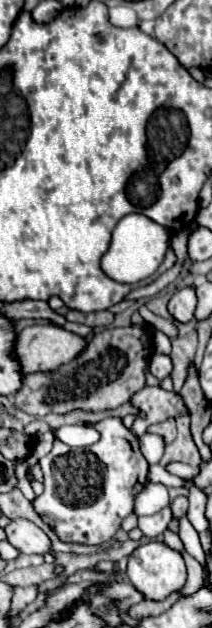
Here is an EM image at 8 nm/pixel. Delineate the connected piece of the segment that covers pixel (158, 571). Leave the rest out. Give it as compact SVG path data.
M149 541L145 545L139 545L133 555L129 557L129 565L127 565L127 577L131 581L131 585L145 597L145 599L153 599L153 601L163 601L165 597L169 597L175 591L181 591L185 581L187 581L187 569L185 569L185 561L183 557L169 549L165 543L159 541Z

